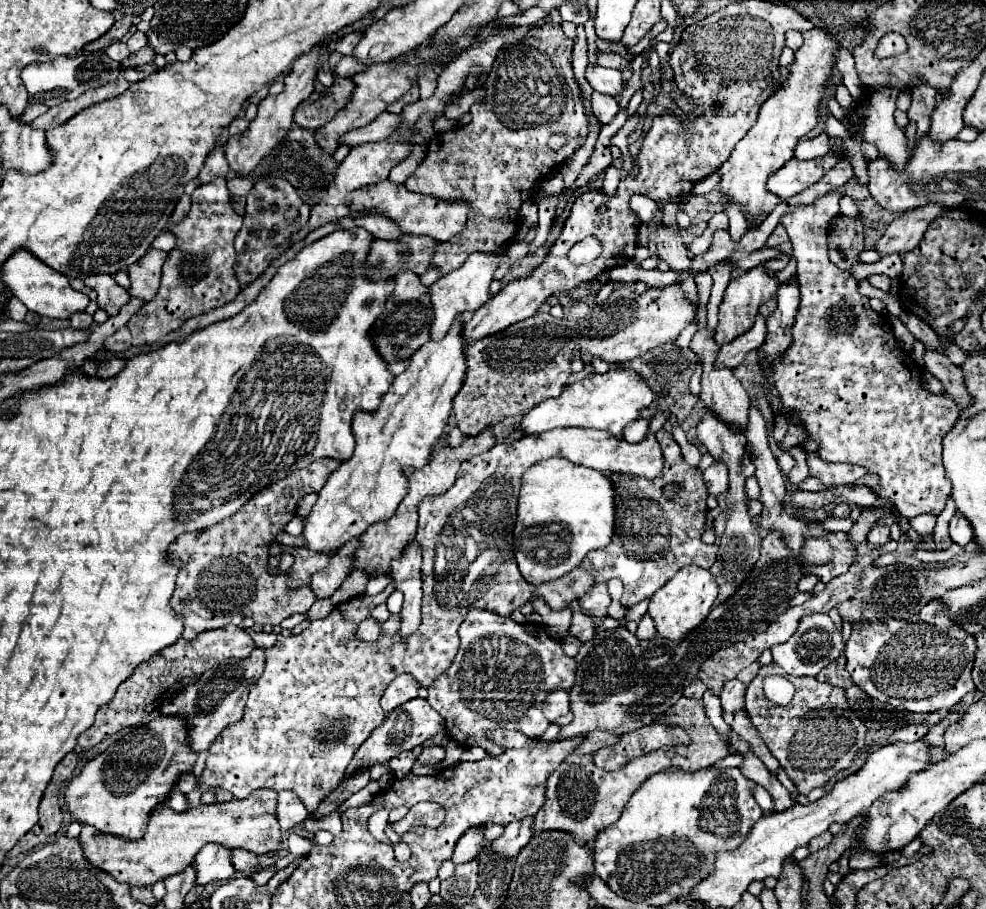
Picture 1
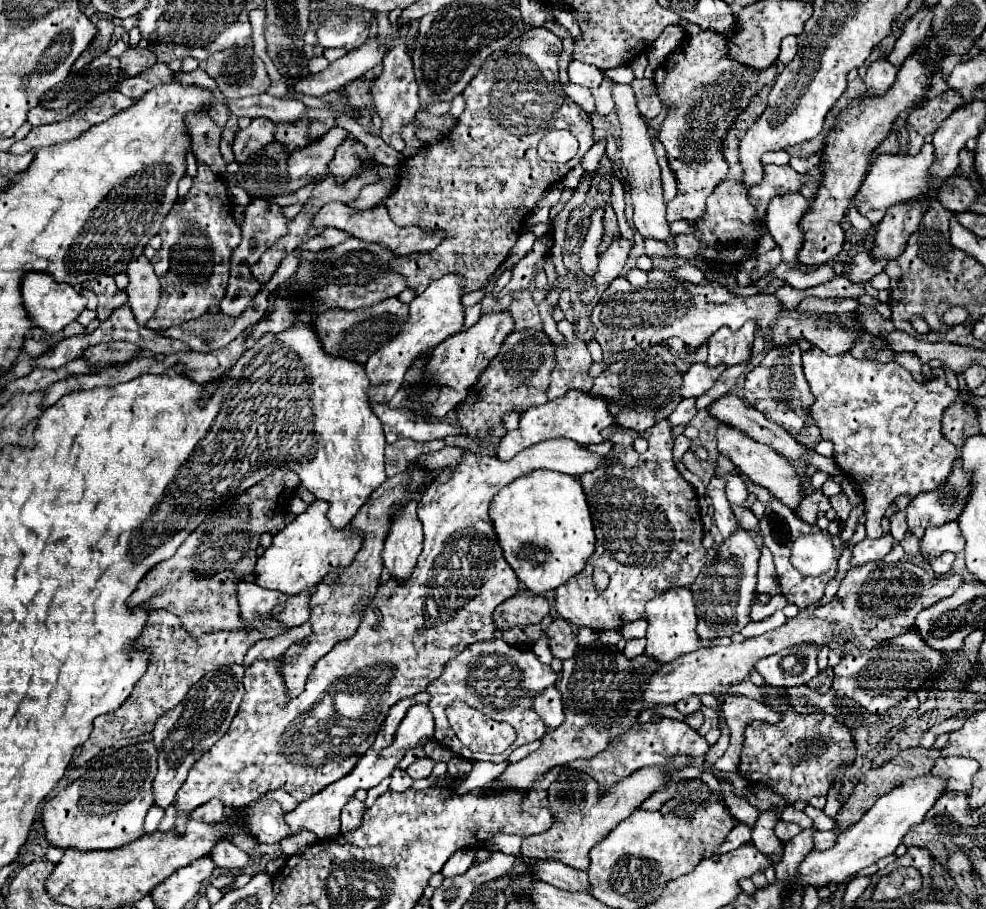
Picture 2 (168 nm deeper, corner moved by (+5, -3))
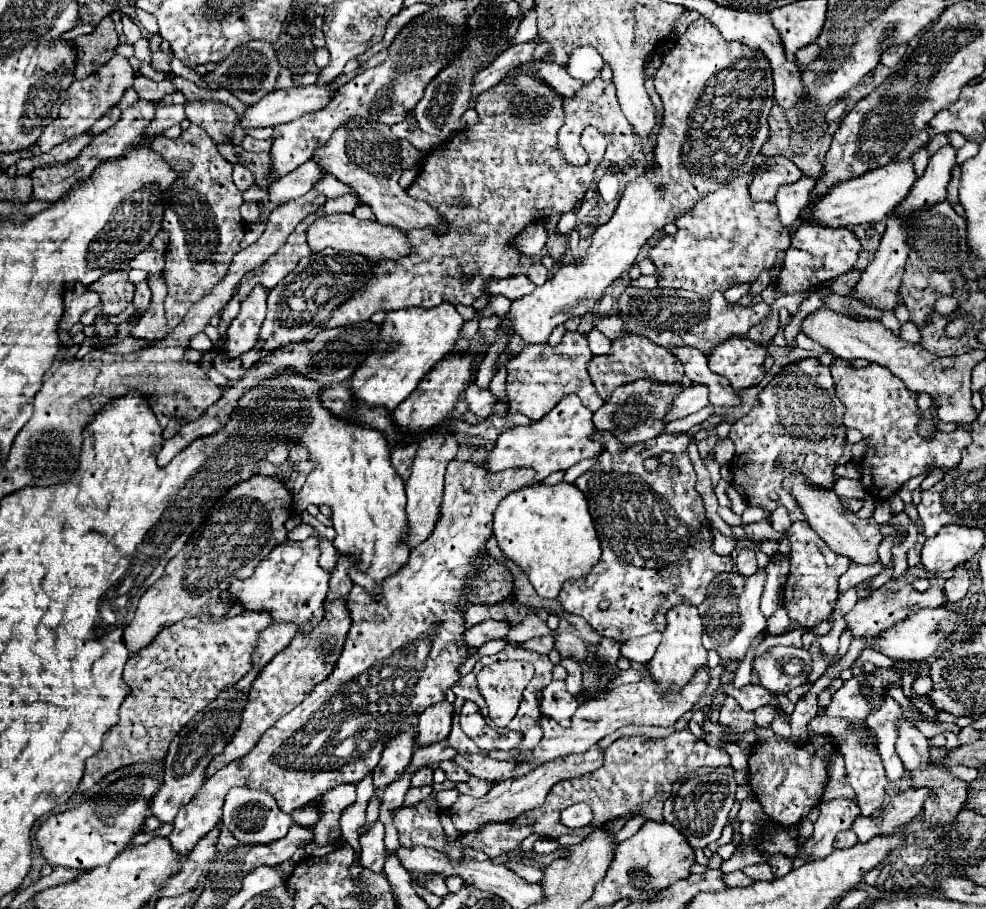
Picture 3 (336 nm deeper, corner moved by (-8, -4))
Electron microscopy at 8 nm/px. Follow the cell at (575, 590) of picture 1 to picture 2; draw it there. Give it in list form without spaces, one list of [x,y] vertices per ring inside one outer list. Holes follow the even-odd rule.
[[[520,588],[514,598],[508,598],[506,602],[498,604],[498,610],[494,610],[494,622],[498,622],[498,628],[508,630],[514,626],[538,624],[548,614],[548,598]]]

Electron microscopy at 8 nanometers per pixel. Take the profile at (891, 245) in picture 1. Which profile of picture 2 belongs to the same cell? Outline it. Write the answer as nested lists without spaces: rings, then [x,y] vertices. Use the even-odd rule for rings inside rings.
[[[866,250],[864,254],[860,256],[854,256],[852,264],[850,264],[850,280],[852,282],[866,282],[870,280],[874,274],[880,274],[886,266],[886,258],[876,258],[872,256],[870,250]]]

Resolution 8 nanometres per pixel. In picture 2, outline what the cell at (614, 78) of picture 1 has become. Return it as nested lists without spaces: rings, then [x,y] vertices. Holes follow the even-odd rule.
[[[578,60],[570,62],[568,76],[570,76],[570,82],[574,82],[578,86],[586,86],[586,88],[596,88],[604,80],[602,72],[596,66],[590,66],[590,64],[584,64]]]

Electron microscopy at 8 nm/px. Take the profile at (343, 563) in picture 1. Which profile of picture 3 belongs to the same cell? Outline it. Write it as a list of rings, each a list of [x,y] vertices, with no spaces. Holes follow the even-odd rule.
[[[273,623],[273,625],[265,627],[259,633],[257,649],[251,657],[253,669],[261,671],[279,651],[283,651],[283,647],[287,647],[287,643],[291,643],[295,633],[297,633],[295,627],[287,627],[287,623]]]

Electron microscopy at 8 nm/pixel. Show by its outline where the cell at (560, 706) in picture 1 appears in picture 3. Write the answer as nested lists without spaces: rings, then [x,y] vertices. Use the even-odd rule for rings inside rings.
[[[551,681],[543,689],[543,703],[541,713],[555,719],[557,723],[563,723],[563,727],[569,727],[571,715],[575,713],[575,707],[579,707],[577,699],[567,691],[563,681]]]

